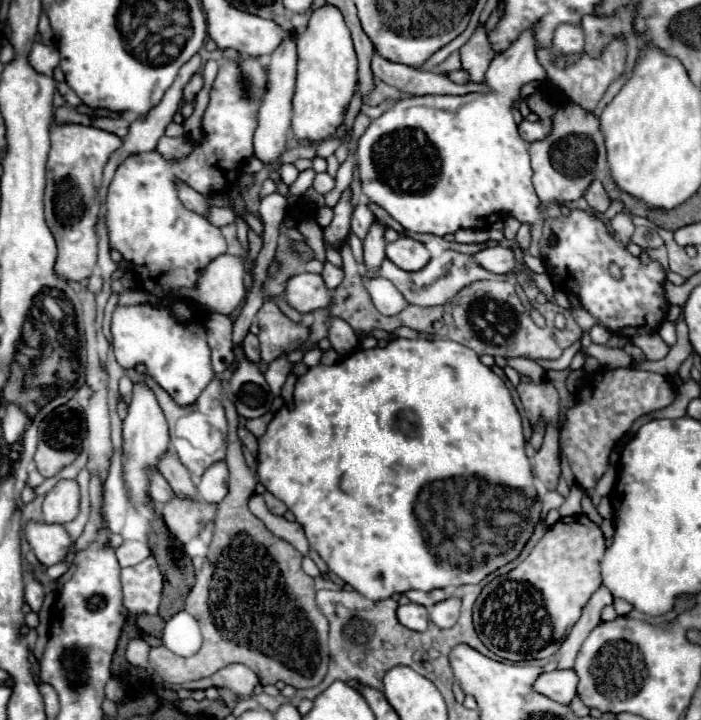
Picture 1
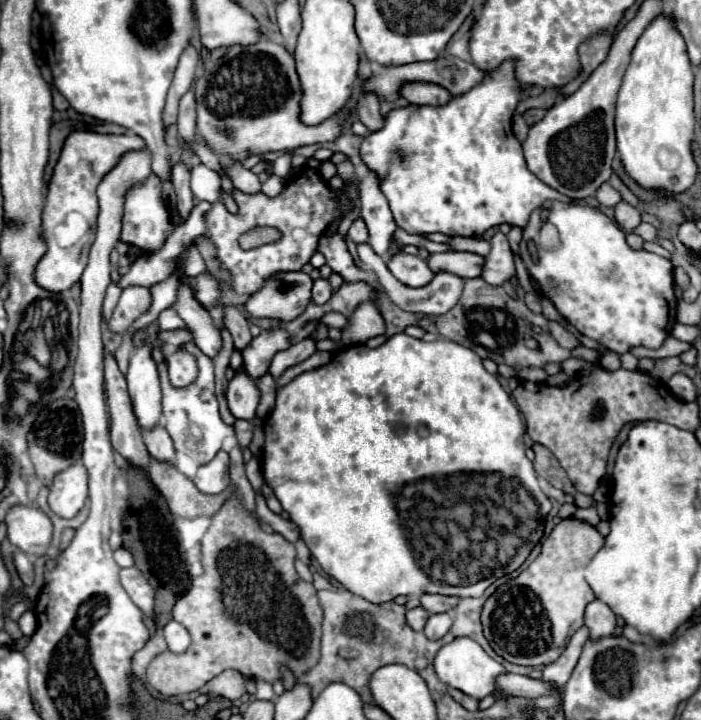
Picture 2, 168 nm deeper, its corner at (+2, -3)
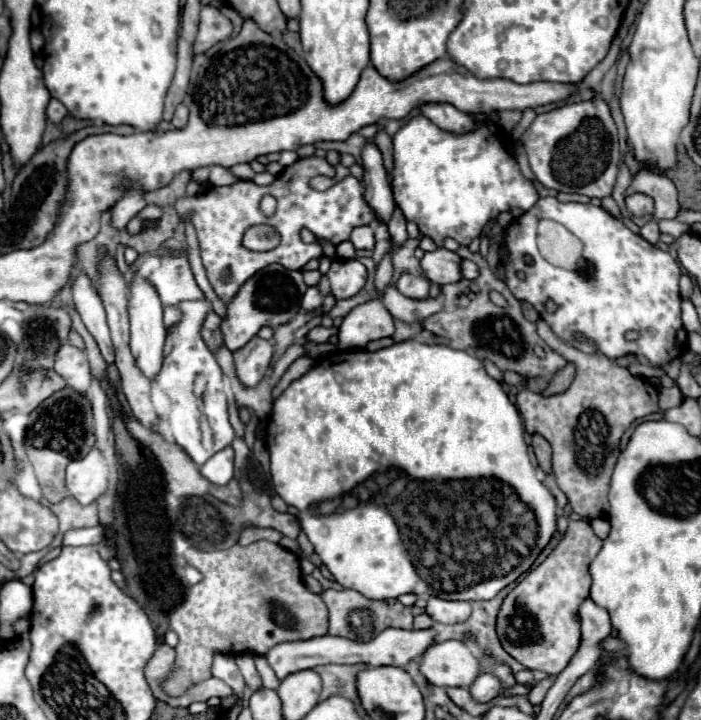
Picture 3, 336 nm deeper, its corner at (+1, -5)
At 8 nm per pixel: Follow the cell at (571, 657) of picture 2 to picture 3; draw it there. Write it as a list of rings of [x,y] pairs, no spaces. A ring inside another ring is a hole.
[[[547,676],[547,678],[543,678],[541,682],[537,682],[537,684],[531,688],[531,692],[527,694],[529,702],[531,702],[531,704],[541,704],[543,698],[545,698],[545,694],[547,694],[547,690],[553,686],[553,682],[555,682],[555,676]]]

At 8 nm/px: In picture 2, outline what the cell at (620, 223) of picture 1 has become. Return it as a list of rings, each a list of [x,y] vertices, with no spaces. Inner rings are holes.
[[[618,202],[614,210],[616,210],[616,222],[618,222],[626,232],[632,232],[632,230],[642,222],[638,208],[634,208],[634,206],[628,204],[628,202]]]

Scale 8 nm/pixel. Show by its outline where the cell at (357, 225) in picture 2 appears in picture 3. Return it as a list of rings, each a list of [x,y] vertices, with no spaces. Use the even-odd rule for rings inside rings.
[[[359,226],[359,228],[355,228],[353,232],[351,232],[351,238],[349,238],[351,242],[353,242],[353,246],[359,250],[359,248],[363,248],[363,250],[373,250],[373,244],[375,244],[375,238],[373,238],[373,228],[371,226]]]

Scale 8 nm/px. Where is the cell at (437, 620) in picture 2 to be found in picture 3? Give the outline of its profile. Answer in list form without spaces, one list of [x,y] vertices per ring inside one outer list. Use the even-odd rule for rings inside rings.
[[[387,628],[385,632],[381,632],[379,636],[375,636],[369,642],[353,642],[353,640],[345,640],[339,636],[319,636],[313,640],[297,640],[293,644],[277,644],[275,648],[269,650],[269,654],[265,656],[269,660],[269,666],[273,668],[273,672],[277,674],[279,680],[287,678],[289,674],[301,672],[301,670],[309,670],[315,668],[319,664],[369,664],[369,666],[405,666],[409,660],[419,658],[431,644],[435,638],[435,630],[433,628],[425,628],[425,630],[399,630],[399,628]]]

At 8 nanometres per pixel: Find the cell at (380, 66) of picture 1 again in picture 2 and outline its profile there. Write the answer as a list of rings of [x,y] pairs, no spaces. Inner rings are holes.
[[[412,82],[402,86],[402,96],[414,106],[444,106],[452,100],[452,94],[438,86],[426,82]]]

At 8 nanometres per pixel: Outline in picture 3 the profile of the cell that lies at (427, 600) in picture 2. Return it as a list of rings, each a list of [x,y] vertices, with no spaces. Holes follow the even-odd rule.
[[[431,596],[427,602],[425,612],[435,620],[443,624],[457,624],[465,622],[471,614],[471,602],[449,602],[441,600],[437,596]]]

